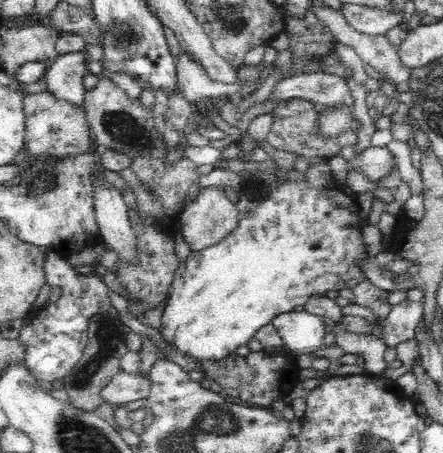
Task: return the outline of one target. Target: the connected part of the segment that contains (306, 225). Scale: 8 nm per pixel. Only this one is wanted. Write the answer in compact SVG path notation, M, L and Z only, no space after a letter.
M278 173L279 178L274 180L274 184L269 189L265 188L257 176L252 179L248 179L243 183L242 193L255 200L258 204L254 210L250 212L241 212L239 223L236 225L234 231L230 235L224 237L218 244L213 244L211 247L203 248L199 251L193 251L183 261L179 262L179 267L176 269L174 280L171 284L171 290L168 296L168 302L164 306L164 312L161 318L162 336L184 356L188 358L200 358L200 360L220 360L225 356L230 356L236 352L239 346L244 346L248 341L253 338L254 333L265 324L270 324L272 318L276 314L282 312L290 312L295 306L305 306L308 302L308 298L312 296L319 296L328 292L328 290L340 291L343 288L354 288L358 286L362 280L364 280L364 272L360 269L358 262L362 260L372 260L374 258L368 257L366 246L364 245L364 238L362 237L363 222L359 216L356 216L357 212L353 212L351 208L341 208L336 200L330 199L326 195L327 187L320 185L319 187L308 186L305 175L301 185L296 185L290 179L286 179L286 176Z

